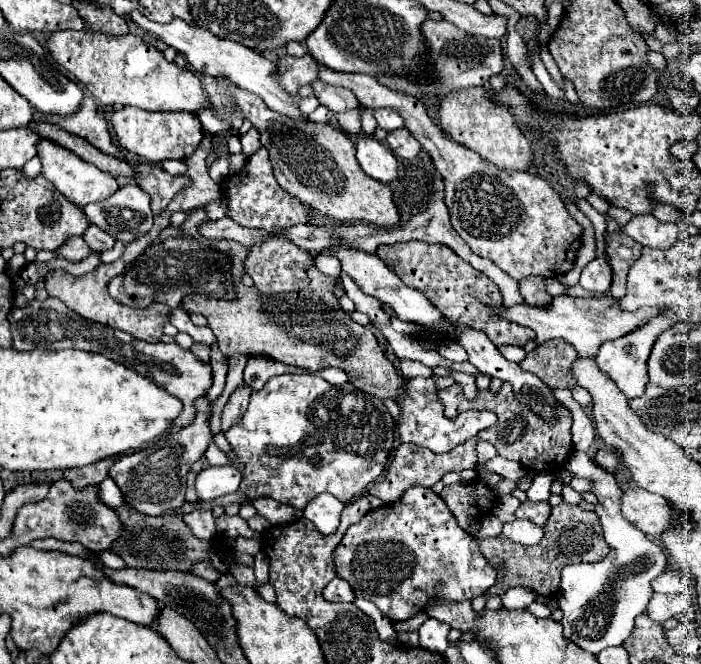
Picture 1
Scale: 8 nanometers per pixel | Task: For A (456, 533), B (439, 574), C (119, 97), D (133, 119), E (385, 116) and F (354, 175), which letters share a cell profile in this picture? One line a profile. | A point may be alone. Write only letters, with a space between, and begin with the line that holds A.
A B
C
D
E
F

